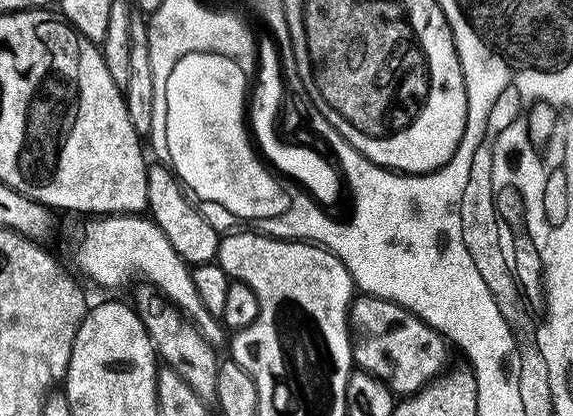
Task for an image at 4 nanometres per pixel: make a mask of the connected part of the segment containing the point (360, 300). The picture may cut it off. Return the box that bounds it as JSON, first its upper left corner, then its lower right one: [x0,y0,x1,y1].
[351,296,449,395]

